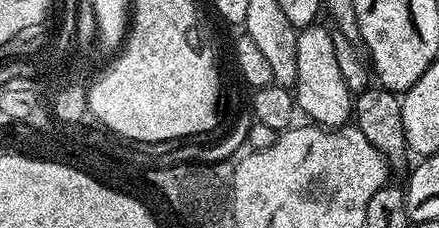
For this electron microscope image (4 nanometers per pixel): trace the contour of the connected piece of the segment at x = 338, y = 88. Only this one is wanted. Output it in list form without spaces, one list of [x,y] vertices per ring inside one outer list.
[[[314,22],[297,33],[295,46],[295,99],[302,113],[310,116],[314,125],[322,128],[340,128],[350,123],[355,112],[355,100],[335,58],[335,42],[330,29],[320,28]]]

